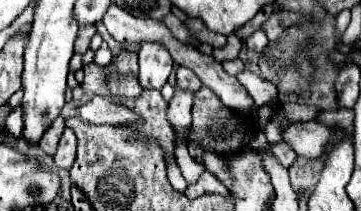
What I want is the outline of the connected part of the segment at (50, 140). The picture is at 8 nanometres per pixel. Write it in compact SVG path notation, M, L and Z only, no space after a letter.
M57 117L57 119L53 121L53 125L49 127L49 131L43 135L39 147L41 147L47 155L55 155L57 143L59 143L59 139L61 139L61 135L63 135L63 129L65 129L65 119L63 119L63 117Z

